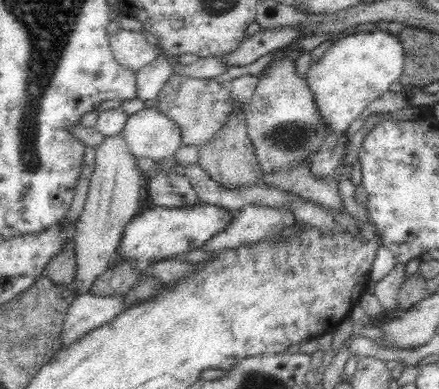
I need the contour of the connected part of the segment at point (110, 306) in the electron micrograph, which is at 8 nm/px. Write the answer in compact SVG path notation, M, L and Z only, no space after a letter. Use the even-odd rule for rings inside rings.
M90 292L77 295L62 324L63 348L68 348L94 328L114 320L125 309L123 298Z

